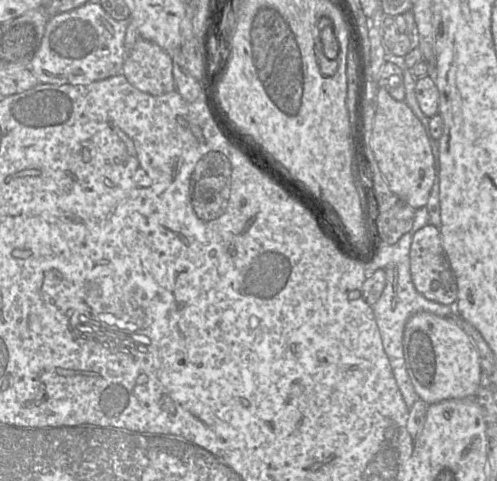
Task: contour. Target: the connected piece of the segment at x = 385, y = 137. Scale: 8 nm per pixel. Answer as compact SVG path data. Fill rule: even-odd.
M384 88L377 90L370 149L391 191L415 210L426 208L437 178L436 159L429 130L427 131L405 101L394 99Z

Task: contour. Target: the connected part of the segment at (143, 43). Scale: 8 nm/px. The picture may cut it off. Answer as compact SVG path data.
M142 37L137 39L128 52L121 74L134 87L151 95L175 90L171 54Z

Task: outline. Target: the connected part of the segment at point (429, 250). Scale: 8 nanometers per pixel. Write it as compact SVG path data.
M427 224L414 234L410 249L410 271L416 290L426 299L443 305L455 305L458 293L456 278L443 249L440 230L434 225Z

